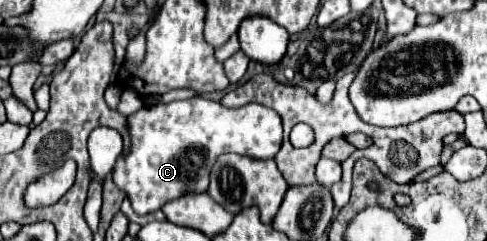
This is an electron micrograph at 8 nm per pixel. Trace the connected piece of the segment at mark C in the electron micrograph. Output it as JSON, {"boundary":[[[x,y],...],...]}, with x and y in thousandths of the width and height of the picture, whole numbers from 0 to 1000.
{"boundary":[[[398,398],[390,415],[296,440],[275,465],[263,481],[263,564],[267,622],[242,647],[230,739],[267,822],[275,880],[296,896],[386,797],[423,797],[431,705],[460,631],[563,656],[579,606],[579,498],[563,456],[534,432],[464,448],[448,415]]]}

